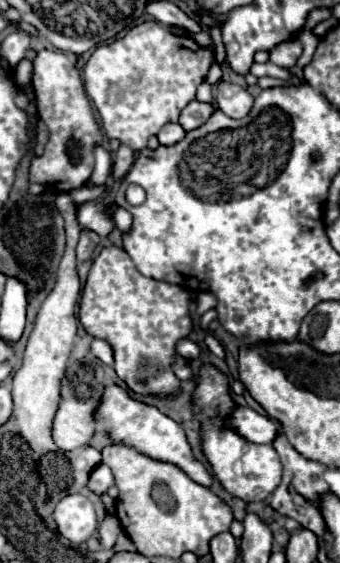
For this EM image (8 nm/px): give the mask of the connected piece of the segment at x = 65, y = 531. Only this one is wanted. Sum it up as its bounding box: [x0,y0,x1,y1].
[55,494,97,544]

